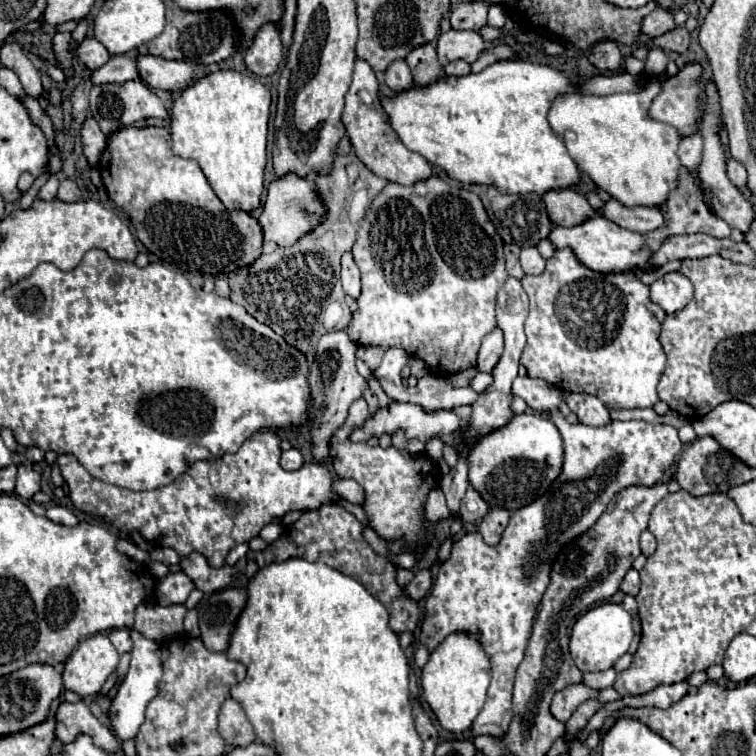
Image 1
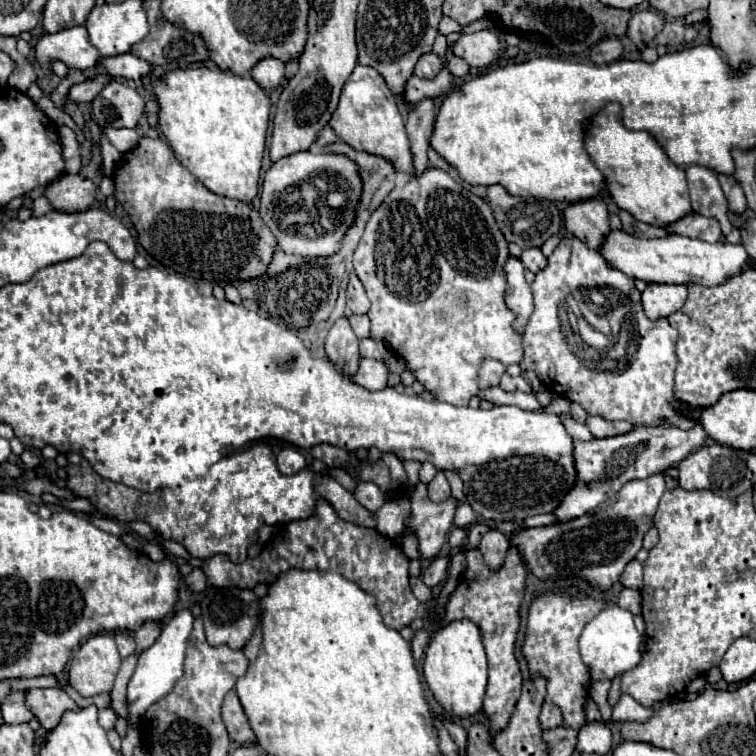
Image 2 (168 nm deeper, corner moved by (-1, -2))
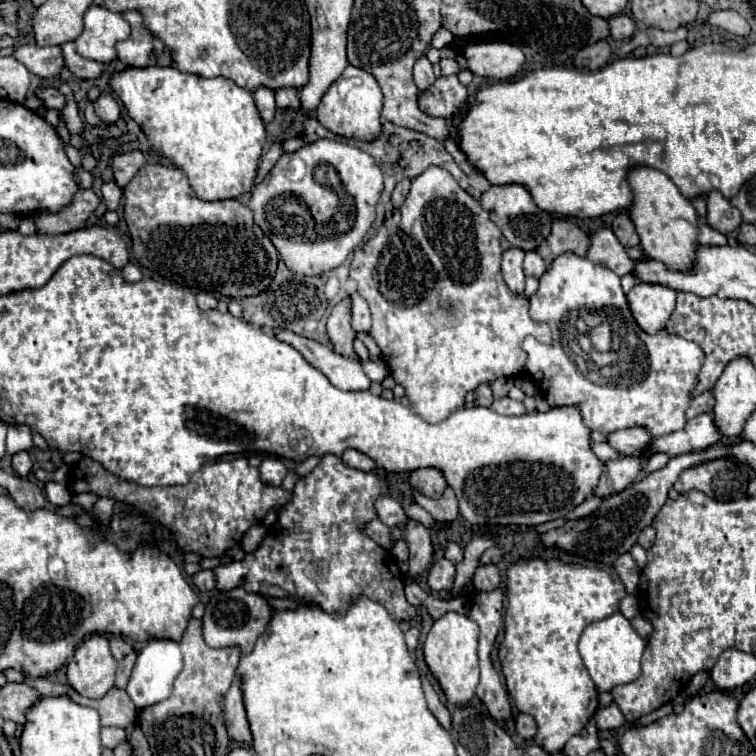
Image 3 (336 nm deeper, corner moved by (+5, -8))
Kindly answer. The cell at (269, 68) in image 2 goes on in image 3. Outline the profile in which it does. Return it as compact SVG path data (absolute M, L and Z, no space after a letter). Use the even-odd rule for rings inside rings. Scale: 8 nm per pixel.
M257 87L253 97L255 97L257 109L261 113L261 119L263 121L271 121L273 115L275 115L275 97L273 97L273 91L269 87Z

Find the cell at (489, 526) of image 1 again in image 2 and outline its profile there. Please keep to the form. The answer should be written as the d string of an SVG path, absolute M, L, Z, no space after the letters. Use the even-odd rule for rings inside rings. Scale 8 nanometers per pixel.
M489 531L483 539L481 539L481 545L479 545L479 551L485 559L485 565L493 571L497 571L503 561L505 561L505 555L509 551L509 539L499 533L499 531Z

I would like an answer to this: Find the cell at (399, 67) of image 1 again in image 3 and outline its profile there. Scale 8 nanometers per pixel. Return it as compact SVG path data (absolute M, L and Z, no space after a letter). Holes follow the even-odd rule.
M441 75L429 89L421 91L419 95L421 111L433 117L453 117L465 101L467 87L457 79L457 75Z

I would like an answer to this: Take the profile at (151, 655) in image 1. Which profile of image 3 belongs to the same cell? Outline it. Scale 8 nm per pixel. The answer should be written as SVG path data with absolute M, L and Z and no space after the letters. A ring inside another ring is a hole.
M151 639L137 657L137 663L133 667L129 685L127 685L127 695L131 697L131 701L135 703L137 709L145 709L153 703L159 703L163 699L167 699L171 695L173 689L173 681L179 675L183 667L183 655L181 655L181 647L177 641L171 639Z

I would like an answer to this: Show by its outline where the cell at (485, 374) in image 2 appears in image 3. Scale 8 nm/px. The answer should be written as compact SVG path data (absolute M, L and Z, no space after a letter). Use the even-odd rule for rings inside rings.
M483 383L475 389L475 405L483 405L483 407L491 407L493 403L493 393L489 383Z

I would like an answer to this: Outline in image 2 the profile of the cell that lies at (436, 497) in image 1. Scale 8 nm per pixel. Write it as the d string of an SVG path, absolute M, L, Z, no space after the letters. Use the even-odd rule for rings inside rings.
M437 471L433 481L427 485L427 489L429 489L429 499L433 499L437 503L439 501L447 501L449 495L451 495L451 489L449 489L449 483L447 483L443 471Z

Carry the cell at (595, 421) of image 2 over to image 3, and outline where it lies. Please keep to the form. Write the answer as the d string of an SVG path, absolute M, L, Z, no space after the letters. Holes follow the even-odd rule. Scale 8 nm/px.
M641 427L621 429L621 431L615 431L615 433L607 435L607 443L623 455L641 453L645 449L645 445L649 443L649 439L651 439L651 435Z

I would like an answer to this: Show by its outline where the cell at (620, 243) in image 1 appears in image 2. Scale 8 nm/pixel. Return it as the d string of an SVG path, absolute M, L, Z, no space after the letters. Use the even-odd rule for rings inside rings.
M611 231L609 239L605 239L605 247L601 247L601 255L605 255L613 267L625 271L625 275L643 279L645 283L699 283L713 287L753 267L753 259L741 243L707 243L677 233L669 233L661 239L639 239L625 231Z

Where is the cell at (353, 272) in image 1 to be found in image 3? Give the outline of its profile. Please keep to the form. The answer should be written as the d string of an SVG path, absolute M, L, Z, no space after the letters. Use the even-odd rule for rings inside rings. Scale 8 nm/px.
M353 291L349 297L351 297L351 317L353 317L351 325L353 325L353 329L355 331L369 331L371 311L369 311L367 301L363 301L363 297L357 291Z

